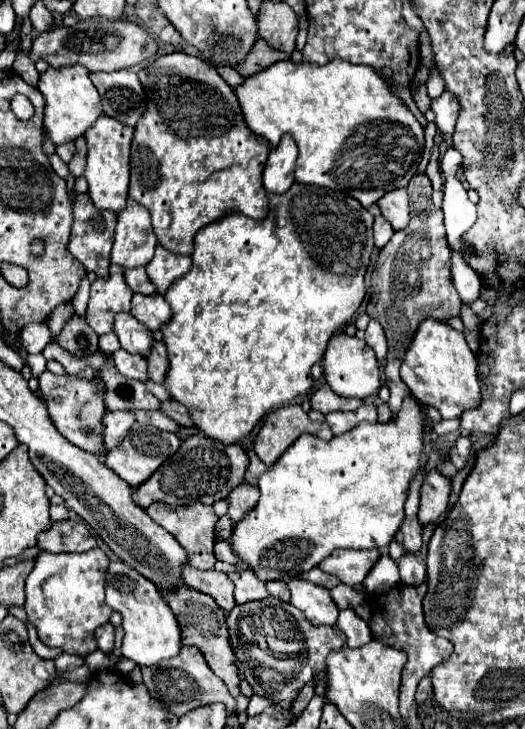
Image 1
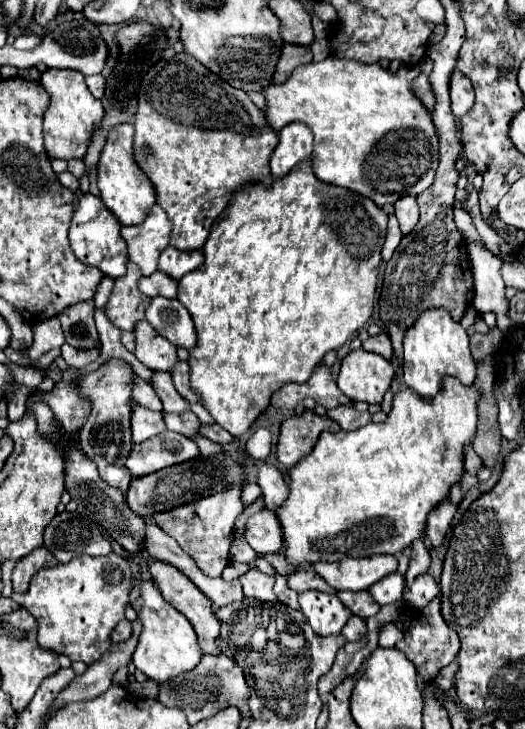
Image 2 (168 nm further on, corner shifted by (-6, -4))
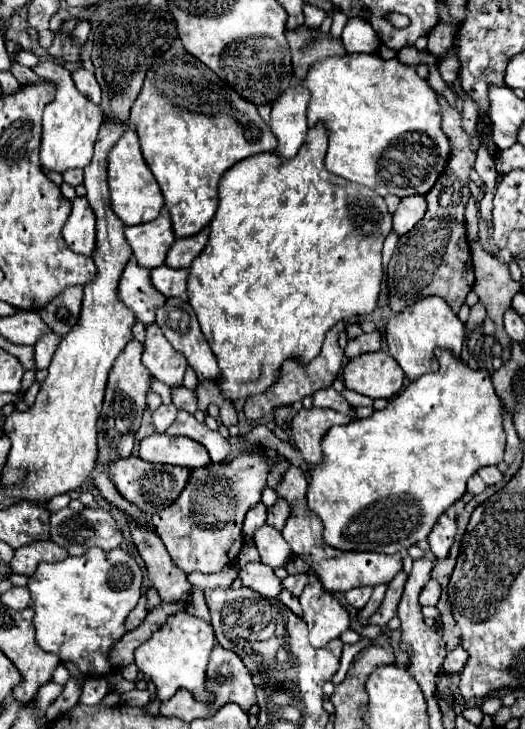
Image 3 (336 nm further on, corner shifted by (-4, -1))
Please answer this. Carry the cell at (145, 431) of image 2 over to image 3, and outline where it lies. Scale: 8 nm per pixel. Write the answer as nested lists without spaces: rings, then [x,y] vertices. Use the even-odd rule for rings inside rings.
[[[173,404],[171,406],[159,406],[153,412],[153,424],[155,424],[157,432],[163,434],[175,422],[175,416],[177,416],[177,408]]]

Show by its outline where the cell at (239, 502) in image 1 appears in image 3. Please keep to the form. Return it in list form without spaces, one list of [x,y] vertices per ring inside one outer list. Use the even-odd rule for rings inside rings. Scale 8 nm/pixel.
[[[269,524],[261,526],[255,532],[253,540],[255,540],[255,546],[257,546],[259,554],[261,554],[261,562],[267,564],[269,568],[279,568],[291,558],[289,544],[283,540],[281,532],[271,528]]]

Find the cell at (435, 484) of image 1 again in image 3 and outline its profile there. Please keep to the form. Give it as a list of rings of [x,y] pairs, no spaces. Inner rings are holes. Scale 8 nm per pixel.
[[[443,514],[429,534],[429,546],[431,552],[437,556],[437,560],[445,560],[449,556],[449,550],[455,542],[455,534],[457,534],[457,524],[449,520],[447,514]]]

